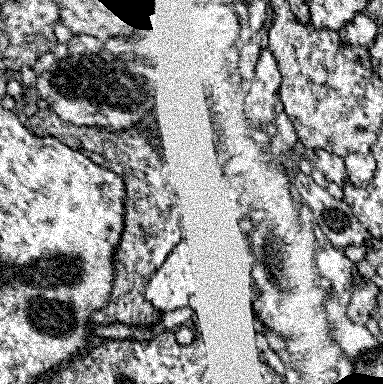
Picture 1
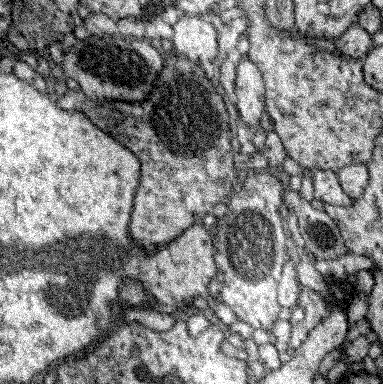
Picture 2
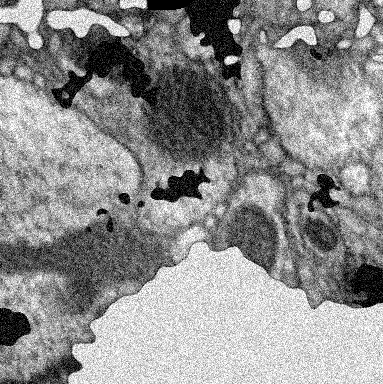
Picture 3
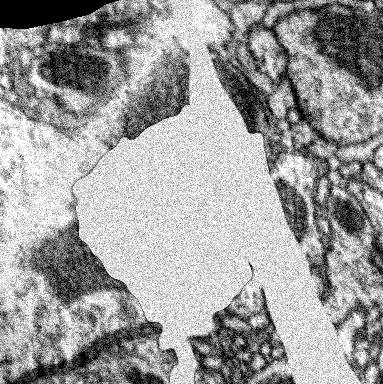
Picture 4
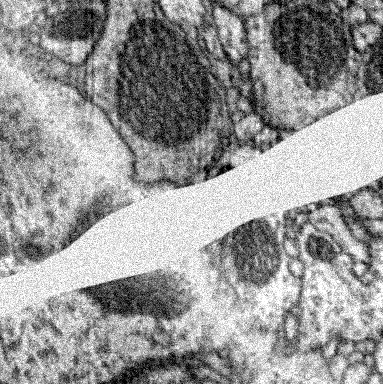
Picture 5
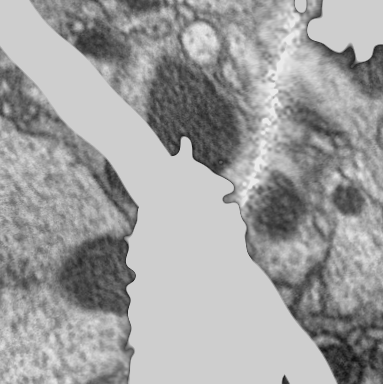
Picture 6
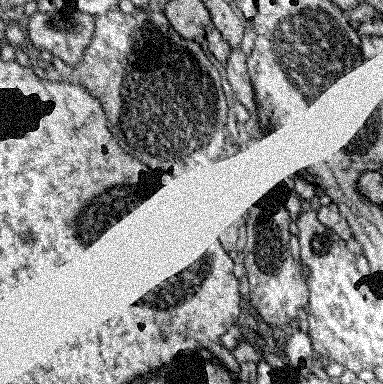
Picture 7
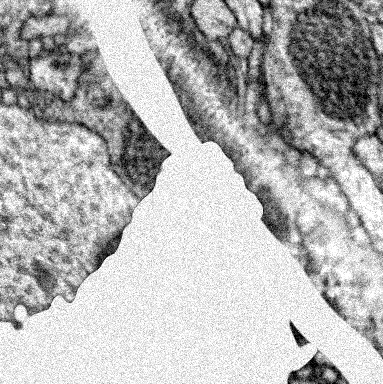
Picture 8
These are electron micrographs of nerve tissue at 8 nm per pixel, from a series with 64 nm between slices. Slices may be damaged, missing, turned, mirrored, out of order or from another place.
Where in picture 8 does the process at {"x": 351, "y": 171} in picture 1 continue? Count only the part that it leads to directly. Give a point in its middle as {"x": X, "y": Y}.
{"x": 371, "y": 151}

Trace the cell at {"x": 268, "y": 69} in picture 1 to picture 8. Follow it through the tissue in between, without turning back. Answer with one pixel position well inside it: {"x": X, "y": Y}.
{"x": 241, "y": 0}

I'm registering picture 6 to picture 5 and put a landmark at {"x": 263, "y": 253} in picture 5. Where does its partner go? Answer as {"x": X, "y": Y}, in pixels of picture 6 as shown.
{"x": 285, "y": 210}

